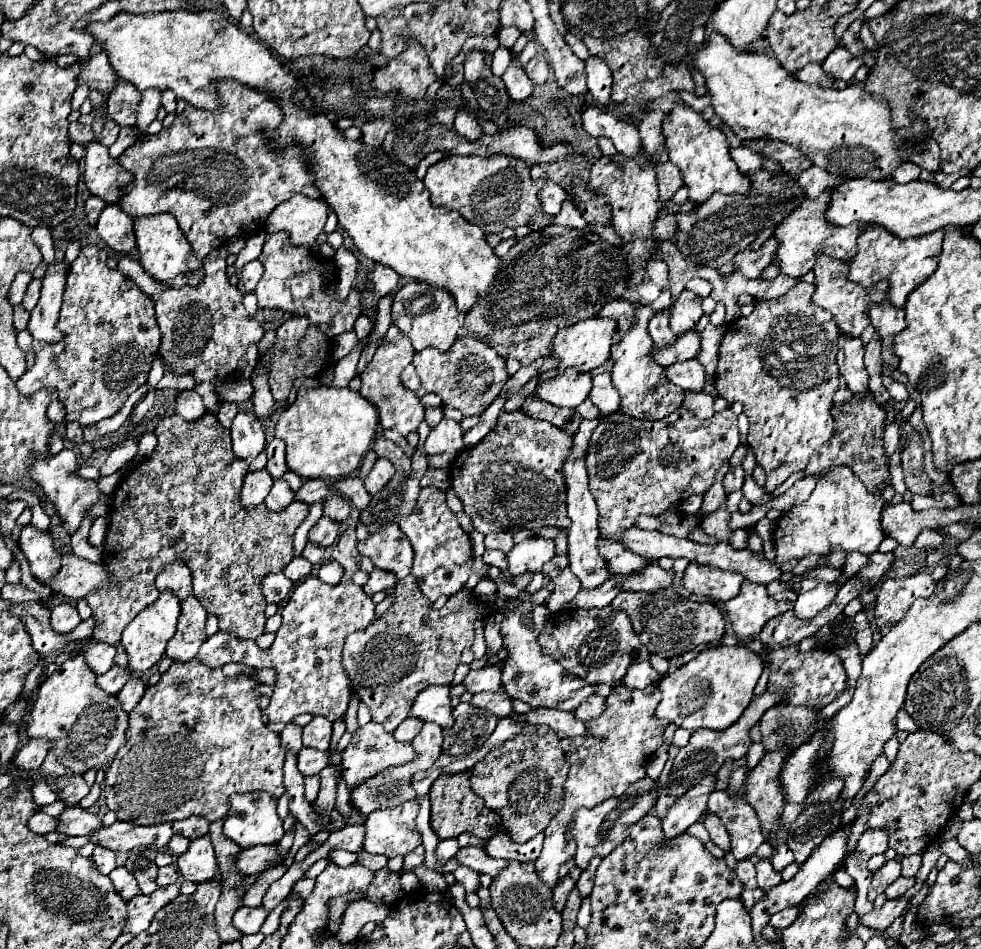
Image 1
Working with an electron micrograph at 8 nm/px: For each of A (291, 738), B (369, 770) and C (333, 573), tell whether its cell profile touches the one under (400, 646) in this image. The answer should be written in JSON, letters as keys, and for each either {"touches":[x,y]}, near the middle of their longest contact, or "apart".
{"A":"apart","B":{"touches":[382,726]},"C":"apart"}

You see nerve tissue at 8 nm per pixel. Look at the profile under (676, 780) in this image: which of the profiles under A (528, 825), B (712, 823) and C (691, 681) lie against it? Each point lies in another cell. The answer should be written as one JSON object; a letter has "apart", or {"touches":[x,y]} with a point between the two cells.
{"A":"apart","B":"apart","C":{"touches":[730,725]}}

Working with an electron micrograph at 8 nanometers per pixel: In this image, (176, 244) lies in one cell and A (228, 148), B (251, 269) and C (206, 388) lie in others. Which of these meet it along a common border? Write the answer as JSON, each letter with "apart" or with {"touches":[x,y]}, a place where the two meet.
{"A":{"touches":[178,226]},"B":"apart","C":{"touches":[148,273]}}

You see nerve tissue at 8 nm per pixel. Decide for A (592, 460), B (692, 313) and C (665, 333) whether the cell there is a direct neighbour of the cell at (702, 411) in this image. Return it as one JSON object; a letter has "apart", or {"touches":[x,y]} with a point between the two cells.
{"A":{"touches":[695,414]},"B":"apart","C":"apart"}

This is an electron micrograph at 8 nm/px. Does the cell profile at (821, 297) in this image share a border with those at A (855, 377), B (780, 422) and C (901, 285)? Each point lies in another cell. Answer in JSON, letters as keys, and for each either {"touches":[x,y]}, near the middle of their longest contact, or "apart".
{"A":{"touches":[850,338]},"B":{"touches":[825,309]},"C":{"touches":[865,288]}}

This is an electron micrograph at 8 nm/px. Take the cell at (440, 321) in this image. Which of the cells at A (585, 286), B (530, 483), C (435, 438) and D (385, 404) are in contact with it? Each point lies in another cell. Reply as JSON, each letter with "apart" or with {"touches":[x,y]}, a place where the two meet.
{"A":{"touches":[461,326]},"B":"apart","C":"apart","D":{"touches":[405,335]}}

